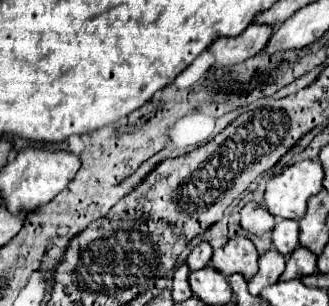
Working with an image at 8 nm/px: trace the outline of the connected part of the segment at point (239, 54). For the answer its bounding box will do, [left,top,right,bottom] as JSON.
[209,24,273,68]

